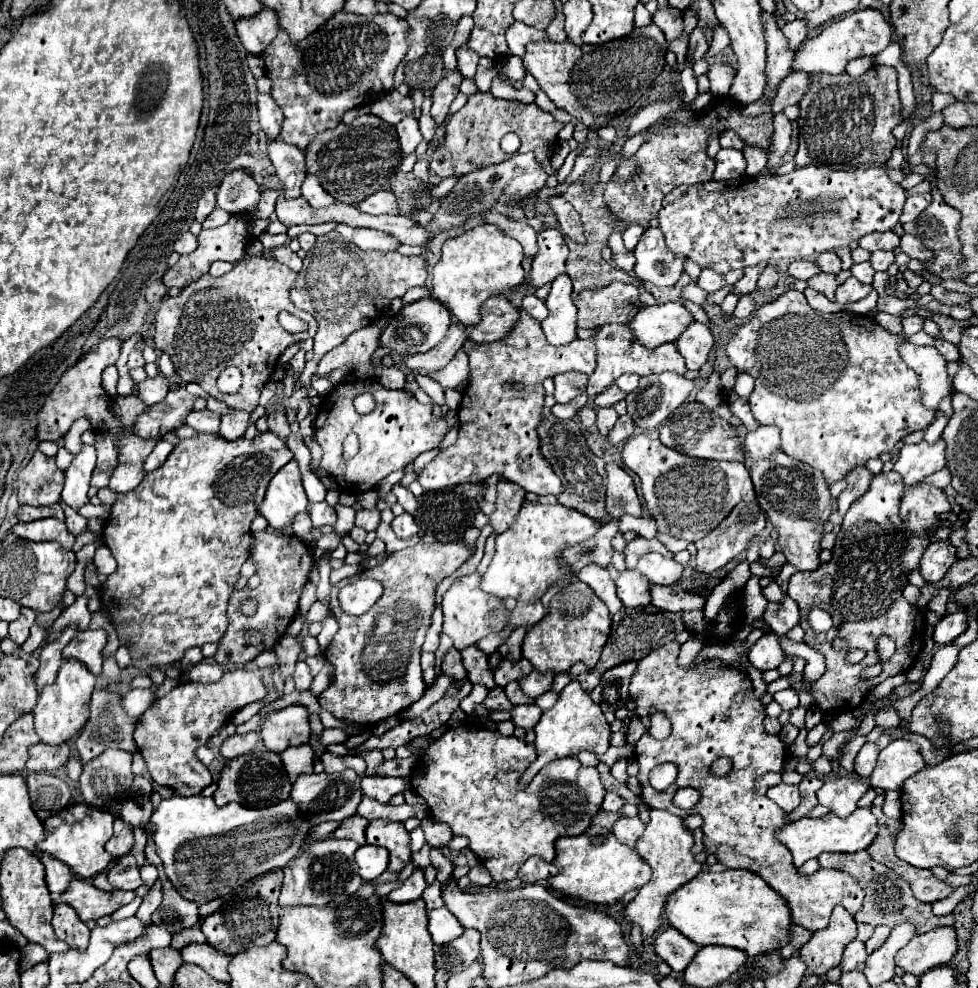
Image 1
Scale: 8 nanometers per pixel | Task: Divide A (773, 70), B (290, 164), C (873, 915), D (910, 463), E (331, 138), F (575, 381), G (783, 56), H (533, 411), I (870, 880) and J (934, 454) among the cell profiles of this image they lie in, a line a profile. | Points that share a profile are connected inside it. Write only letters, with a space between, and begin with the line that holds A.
A G
B
C I
D J
E
F
H

